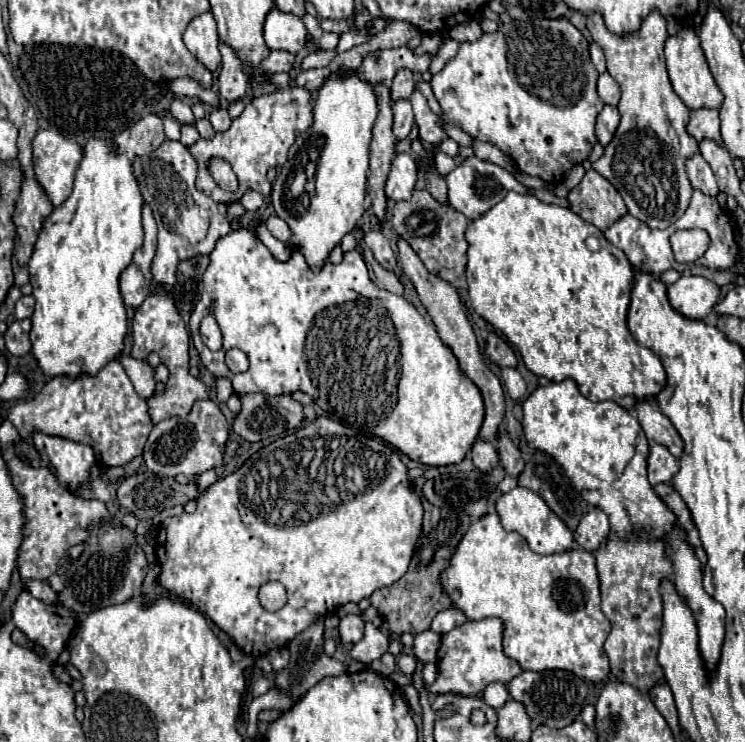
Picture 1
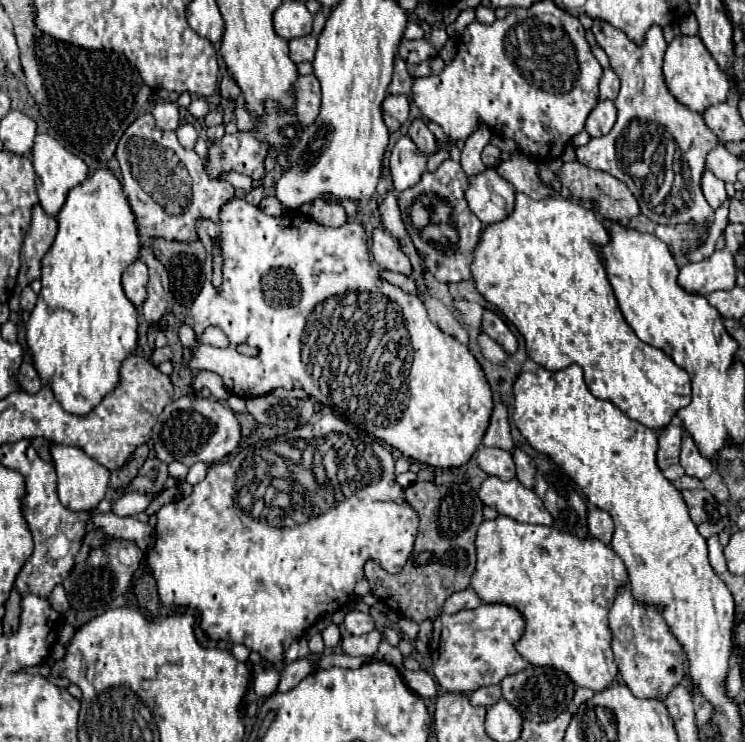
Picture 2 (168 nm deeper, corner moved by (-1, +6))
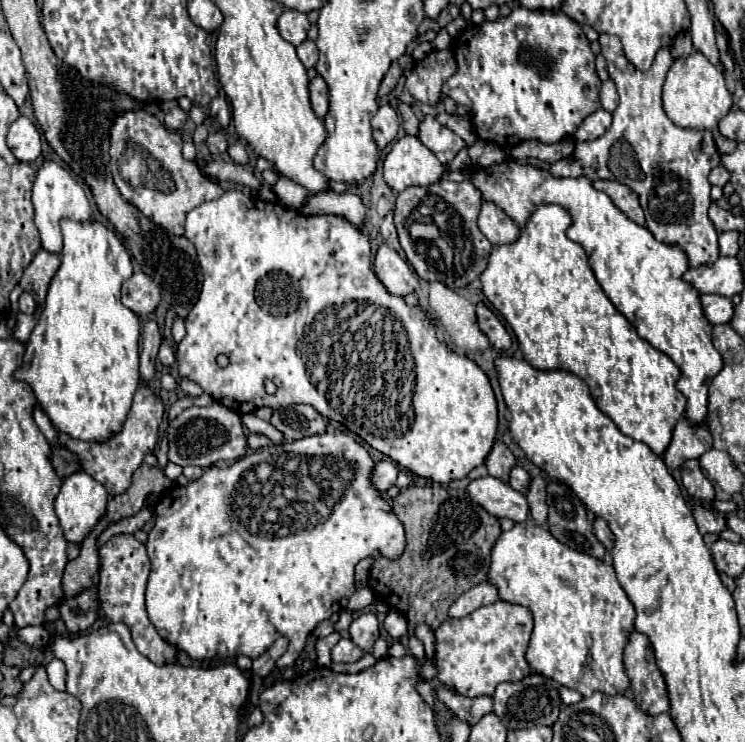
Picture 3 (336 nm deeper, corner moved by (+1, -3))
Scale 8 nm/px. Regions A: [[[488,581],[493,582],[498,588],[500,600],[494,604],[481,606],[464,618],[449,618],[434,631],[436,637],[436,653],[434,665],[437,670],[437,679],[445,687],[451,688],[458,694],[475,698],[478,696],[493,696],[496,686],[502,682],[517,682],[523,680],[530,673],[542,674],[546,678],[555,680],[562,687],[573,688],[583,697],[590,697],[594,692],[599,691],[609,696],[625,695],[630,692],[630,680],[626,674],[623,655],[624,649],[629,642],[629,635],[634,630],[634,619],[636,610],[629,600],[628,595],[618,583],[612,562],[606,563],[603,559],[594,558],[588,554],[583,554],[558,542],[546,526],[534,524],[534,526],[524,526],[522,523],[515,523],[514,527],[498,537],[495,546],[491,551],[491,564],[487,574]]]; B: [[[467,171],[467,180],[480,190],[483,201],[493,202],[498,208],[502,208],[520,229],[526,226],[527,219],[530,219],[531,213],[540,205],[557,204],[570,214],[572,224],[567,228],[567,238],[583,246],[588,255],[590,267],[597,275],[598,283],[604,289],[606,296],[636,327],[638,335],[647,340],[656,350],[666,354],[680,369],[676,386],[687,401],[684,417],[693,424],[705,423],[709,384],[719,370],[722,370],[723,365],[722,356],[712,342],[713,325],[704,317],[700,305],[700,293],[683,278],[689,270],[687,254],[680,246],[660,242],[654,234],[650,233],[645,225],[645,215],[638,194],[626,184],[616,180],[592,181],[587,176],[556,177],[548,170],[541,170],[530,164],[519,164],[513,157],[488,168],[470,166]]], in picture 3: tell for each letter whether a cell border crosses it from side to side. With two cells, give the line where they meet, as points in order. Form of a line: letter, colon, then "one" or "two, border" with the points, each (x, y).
A: two, border (501, 599), (524, 605), (533, 617), (533, 628), (526, 648), (525, 659), (534, 671)
B: two, border (593, 181), (592, 183), (602, 190), (627, 217), (644, 225)

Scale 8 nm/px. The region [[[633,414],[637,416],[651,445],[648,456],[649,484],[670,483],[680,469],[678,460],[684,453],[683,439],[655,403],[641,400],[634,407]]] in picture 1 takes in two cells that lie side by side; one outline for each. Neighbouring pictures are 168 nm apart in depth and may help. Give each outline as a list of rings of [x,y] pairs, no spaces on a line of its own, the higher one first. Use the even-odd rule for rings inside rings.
[[[641,400],[634,407],[633,414],[637,416],[639,423],[645,432],[648,444],[665,445],[675,459],[680,459],[684,453],[684,442],[675,430],[669,418],[667,418],[655,403]]]
[[[652,444],[648,456],[648,480],[652,486],[659,483],[670,483],[680,469],[678,459],[675,459],[665,445]]]

